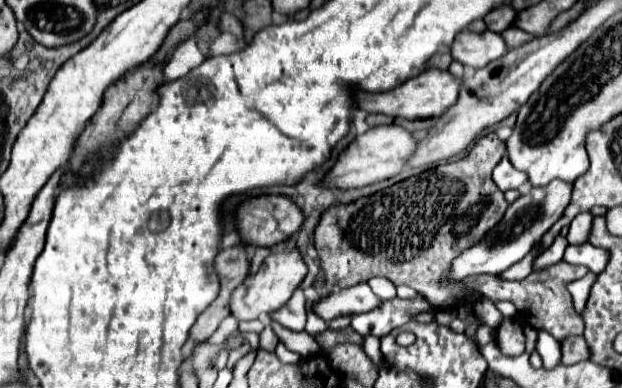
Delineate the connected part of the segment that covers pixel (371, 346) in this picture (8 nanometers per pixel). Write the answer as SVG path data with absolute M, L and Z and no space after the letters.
M365 336L363 338L363 350L365 354L373 360L373 364L379 364L381 362L381 352L379 352L379 338L377 336Z

